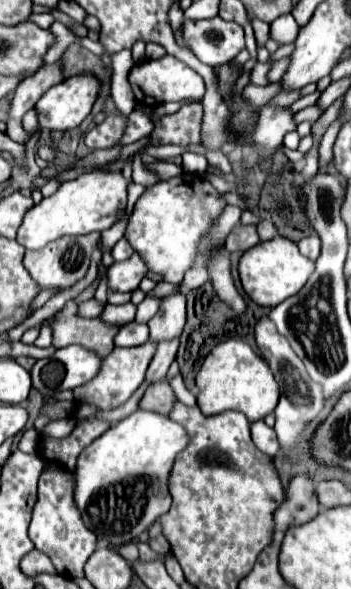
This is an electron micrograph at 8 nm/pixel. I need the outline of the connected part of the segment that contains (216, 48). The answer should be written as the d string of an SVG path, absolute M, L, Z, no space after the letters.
M219 16L207 20L183 20L181 32L187 48L209 66L229 62L245 48L243 28Z

